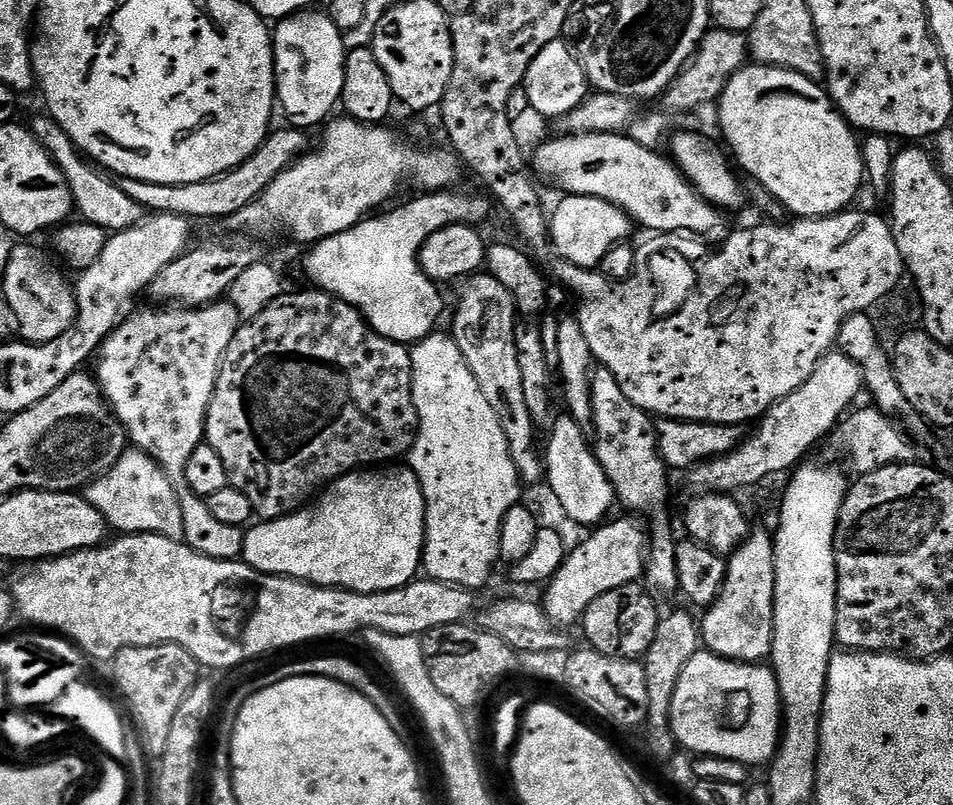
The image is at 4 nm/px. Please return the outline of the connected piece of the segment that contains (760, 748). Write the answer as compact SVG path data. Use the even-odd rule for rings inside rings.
M701 650L686 662L682 678L674 690L674 702L670 710L672 732L681 749L689 748L700 756L721 756L737 760L749 766L767 765L776 754L782 735L782 707L780 705L780 686L776 673L763 663L739 664L737 660L727 660L715 656L713 652Z

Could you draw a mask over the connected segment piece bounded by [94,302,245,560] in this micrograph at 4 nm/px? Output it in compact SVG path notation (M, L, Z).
M231 302L205 304L203 308L185 308L183 306L152 307L156 308L140 308L133 316L131 314L125 315L120 323L117 324L115 330L105 338L94 360L94 365L96 364L96 369L94 369L96 383L100 385L100 393L107 400L108 407L112 409L112 412L116 415L116 419L119 420L120 425L128 433L129 441L139 451L147 452L150 458L154 458L154 462L158 462L158 466L170 478L170 482L174 486L176 497L180 503L180 509L182 510L182 522L184 523L183 543L189 544L198 554L214 558L215 560L235 560L243 553L245 531L236 526L229 526L222 522L217 522L214 519L214 514L210 514L210 506L208 505L207 499L204 499L210 494L216 493L217 490L229 487L226 466L222 466L222 458L218 458L218 450L214 450L205 442L204 423L208 417L208 407L210 406L210 398L214 394L214 386L218 382L220 363L226 354L226 346L230 346L234 334L240 329L242 317L239 310Z

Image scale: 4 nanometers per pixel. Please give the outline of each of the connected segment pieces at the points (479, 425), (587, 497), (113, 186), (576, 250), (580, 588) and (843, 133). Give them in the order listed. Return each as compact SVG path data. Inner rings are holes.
M451 335L427 336L411 345L410 351L412 393L420 429L412 451L406 457L406 464L418 478L424 495L422 568L429 580L480 590L492 576L492 563L500 560L502 518L506 518L515 504L521 503L522 481L514 466L514 458L510 458L510 446L502 432L502 422L498 422L498 414L494 414L490 402L486 402L478 378L470 374L470 366L466 366L466 358L462 358L462 350L458 350Z
M561 414L555 417L554 423L551 425L552 437L548 440L548 452L543 453L542 459L546 469L546 484L552 487L552 492L556 495L556 500L560 503L560 508L573 520L576 524L592 524L588 526L596 526L601 523L609 515L612 504L614 505L614 493L612 484L606 478L606 474L602 470L602 466L598 462L593 445L586 437L585 429L578 426L578 422L574 422L574 418L567 414Z
M47 114L36 116L33 118L32 124L30 123L30 130L35 134L39 144L52 155L53 162L62 170L62 174L70 186L70 194L72 195L75 211L78 216L80 212L79 219L83 223L98 226L109 234L132 228L135 224L141 224L146 215L146 209L138 202L134 202L134 198L130 198L130 194L126 194L115 179L97 171L81 155L76 144L66 134L66 130L62 130L62 126L58 126L56 119Z
M568 196L550 216L550 240L561 257L580 268L595 269L606 258L615 244L629 239L628 231L634 228L622 209L597 196Z
M612 520L601 523L576 549L569 551L564 558L564 565L558 569L543 589L542 607L546 615L557 626L568 630L581 623L584 611L594 602L594 598L602 598L606 590L618 590L618 586L637 583L646 572L646 532L632 520Z
M753 63L732 75L720 95L719 108L720 128L728 139L730 152L732 147L734 160L736 155L735 163L740 163L752 175L751 179L761 184L793 217L835 216L845 211L859 194L860 183L866 180L861 141L856 140L852 125L837 112L831 96L817 81L794 70Z

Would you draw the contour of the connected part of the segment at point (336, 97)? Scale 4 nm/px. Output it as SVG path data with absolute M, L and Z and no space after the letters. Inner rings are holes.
M305 10L302 12L296 12L292 16L288 16L285 20L279 21L275 25L272 32L272 53L274 54L274 62L276 63L276 99L278 101L279 111L284 111L284 116L289 125L293 128L301 130L313 130L312 128L319 129L321 125L325 123L333 115L332 112L341 103L340 95L344 89L344 57L346 55L346 49L344 46L343 35L338 30L338 26L334 26L334 22L330 22L330 18L323 11L316 12L317 10Z

